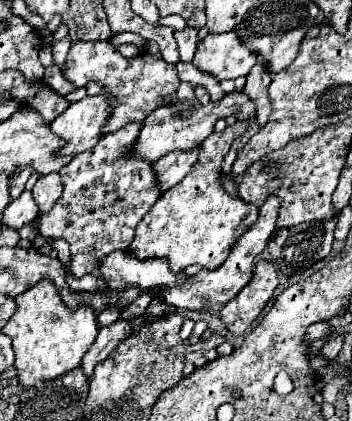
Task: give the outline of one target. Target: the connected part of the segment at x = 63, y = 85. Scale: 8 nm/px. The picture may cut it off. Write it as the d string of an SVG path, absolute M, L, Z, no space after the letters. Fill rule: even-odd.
M51 64L51 66L45 70L45 78L47 78L47 84L49 84L55 92L59 92L59 94L69 94L69 92L75 90L75 84L69 82L55 64Z

